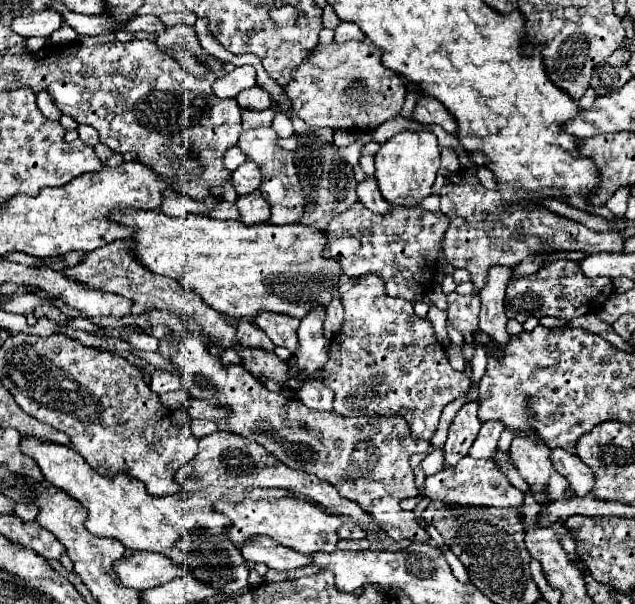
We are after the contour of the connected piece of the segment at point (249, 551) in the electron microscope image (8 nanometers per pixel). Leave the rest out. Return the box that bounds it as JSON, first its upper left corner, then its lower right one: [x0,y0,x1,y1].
[242,537,308,571]

